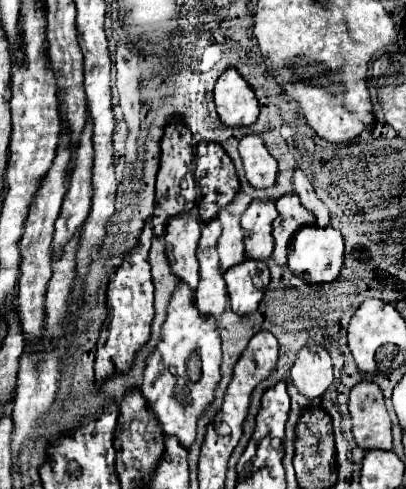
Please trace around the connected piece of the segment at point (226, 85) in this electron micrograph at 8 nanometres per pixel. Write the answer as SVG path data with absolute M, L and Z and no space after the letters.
M229 67L215 83L215 105L221 121L229 127L249 127L259 115L255 91L233 67Z

